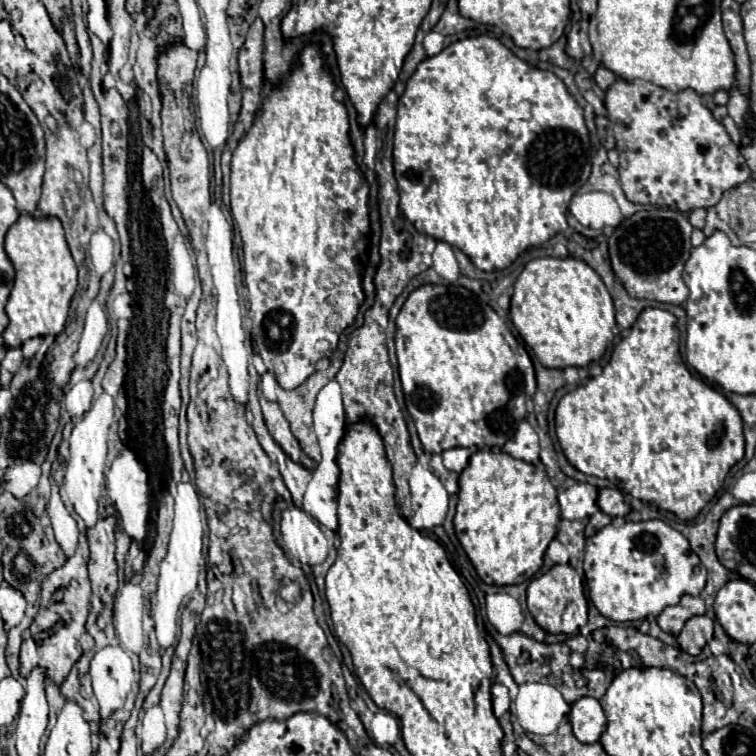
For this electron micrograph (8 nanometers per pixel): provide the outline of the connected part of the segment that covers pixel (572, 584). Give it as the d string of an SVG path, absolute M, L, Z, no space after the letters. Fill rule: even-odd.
M556 564L546 574L534 578L528 584L526 594L530 614L534 616L538 626L542 626L550 634L572 634L587 624L589 601L585 595L584 581L570 564Z

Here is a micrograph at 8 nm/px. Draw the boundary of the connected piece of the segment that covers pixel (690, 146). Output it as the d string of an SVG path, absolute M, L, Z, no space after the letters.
M616 78L616 82L604 94L604 106L608 110L608 120L614 128L616 150L620 154L620 182L628 200L636 204L666 206L678 212L690 212L694 208L714 206L726 190L740 186L750 178L740 146L732 142L724 124L714 118L714 114L702 104L700 94L692 92L692 88L670 92L644 80L628 82L624 78Z

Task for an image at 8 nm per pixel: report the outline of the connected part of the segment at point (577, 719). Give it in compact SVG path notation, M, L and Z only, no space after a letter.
M584 696L572 704L568 714L574 736L584 744L594 744L600 740L600 734L606 728L606 716L596 698Z

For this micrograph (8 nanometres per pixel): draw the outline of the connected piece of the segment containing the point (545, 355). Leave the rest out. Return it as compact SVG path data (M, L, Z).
M536 258L530 260L520 272L510 306L510 318L522 336L522 340L534 350L538 360L546 368L566 368L566 366L588 366L594 360L600 360L606 346L614 340L614 304L604 288L604 282L596 274L596 270L578 258Z

